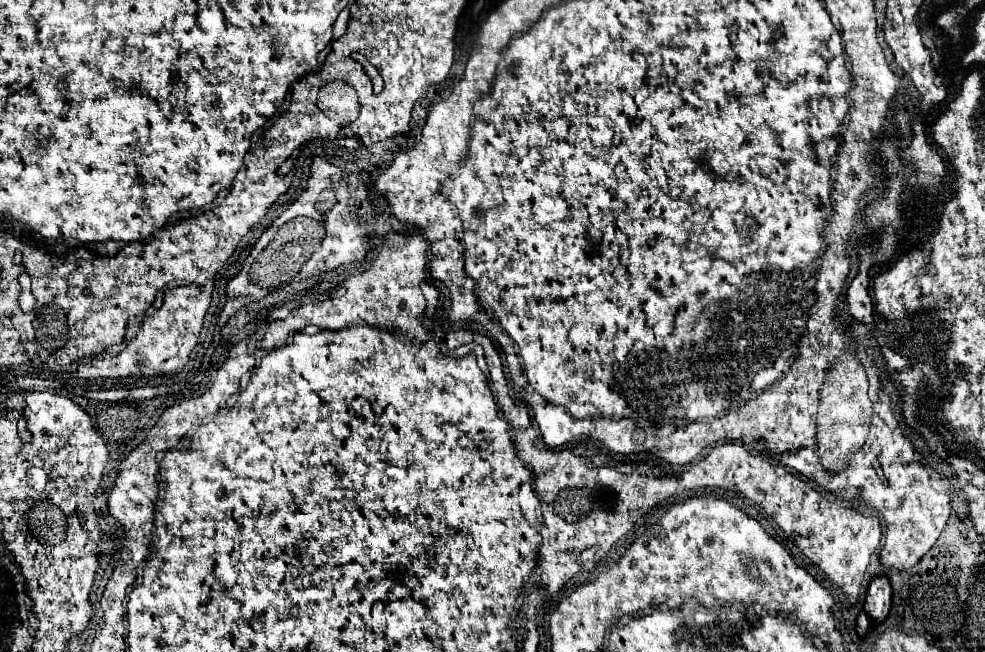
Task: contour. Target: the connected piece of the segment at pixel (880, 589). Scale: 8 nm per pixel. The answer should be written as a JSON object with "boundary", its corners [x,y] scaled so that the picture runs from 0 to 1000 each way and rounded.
{"boundary":[[[889,883],[881,899],[879,920],[877,920],[877,939],[887,954],[895,954],[904,939],[904,926],[906,926],[904,893],[899,883]]]}

